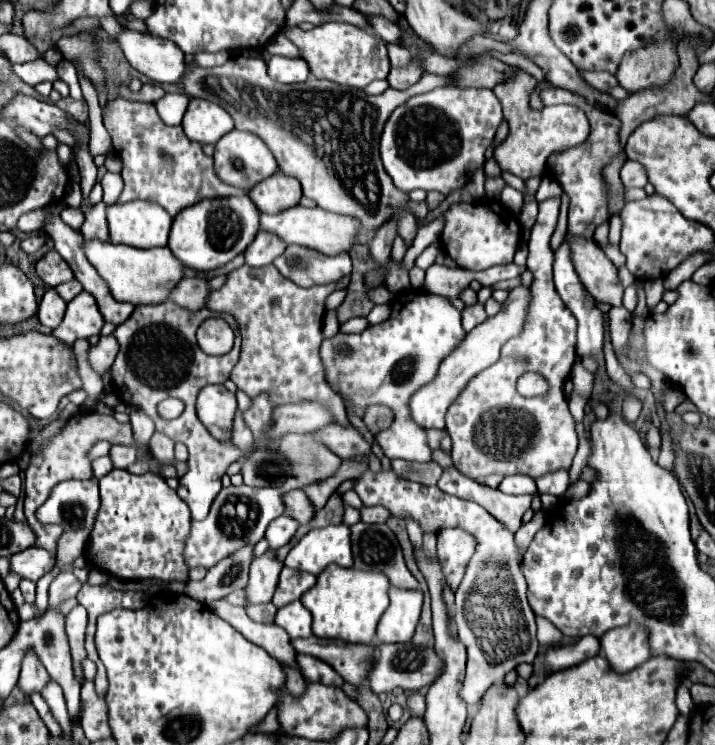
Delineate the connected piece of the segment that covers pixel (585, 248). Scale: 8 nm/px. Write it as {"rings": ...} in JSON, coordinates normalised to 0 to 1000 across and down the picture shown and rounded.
{"rings":[[[803,322],[800,349],[817,387],[842,408],[870,411],[873,384],[864,373],[862,357],[848,346],[848,341],[831,328],[831,322]]]}

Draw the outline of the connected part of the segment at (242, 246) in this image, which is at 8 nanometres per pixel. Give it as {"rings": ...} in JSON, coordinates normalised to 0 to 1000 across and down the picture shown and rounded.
{"rings":[[[347,260],[280,268],[277,274],[252,282],[252,287],[241,295],[235,333],[249,349],[271,362],[299,362],[344,336],[344,330],[364,309],[361,295],[364,282],[358,279],[358,274],[352,274]]]}

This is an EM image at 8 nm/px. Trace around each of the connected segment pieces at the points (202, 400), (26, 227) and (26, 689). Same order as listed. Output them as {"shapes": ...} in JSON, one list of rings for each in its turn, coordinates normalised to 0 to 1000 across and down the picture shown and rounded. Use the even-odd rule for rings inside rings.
{"shapes":[[[[310,515],[288,518],[277,529],[277,561],[302,591],[316,593],[324,588],[324,566],[330,550],[330,532],[319,526]]],[[[48,282],[48,285],[39,285],[39,287],[34,287],[28,295],[25,295],[25,309],[28,311],[50,311],[53,306],[56,306],[56,301],[59,301],[59,290],[62,290],[62,282]]],[[[39,875],[39,881],[34,883],[34,891],[31,891],[25,923],[34,929],[34,934],[45,934],[48,929],[56,929],[67,915],[70,915],[70,907],[67,907],[64,897],[56,894],[56,886],[50,886],[50,881],[45,881],[45,875]]]]}

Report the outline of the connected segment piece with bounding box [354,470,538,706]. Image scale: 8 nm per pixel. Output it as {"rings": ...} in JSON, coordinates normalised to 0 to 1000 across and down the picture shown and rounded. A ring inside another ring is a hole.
{"rings":[[[551,631],[543,634],[509,634],[509,639],[501,642],[501,650],[495,652],[495,658],[501,660],[501,666],[506,668],[509,679],[537,679],[543,682],[551,693],[568,698],[576,695],[579,701],[585,701],[590,717],[596,714],[615,714],[621,709],[646,709],[649,714],[660,717],[666,722],[666,738],[663,746],[657,749],[655,760],[652,760],[652,770],[638,792],[638,838],[641,838],[641,854],[643,862],[652,867],[652,878],[655,878],[655,891],[652,891],[652,910],[649,910],[649,923],[646,923],[646,937],[655,948],[669,945],[674,932],[697,913],[702,913],[713,899],[719,899],[724,891],[738,889],[744,891],[750,878],[752,878],[752,859],[750,859],[750,835],[747,835],[747,821],[738,813],[736,805],[736,779],[730,773],[727,765],[727,754],[730,754],[730,744],[727,736],[719,728],[719,717],[699,703],[688,690],[683,690],[671,677],[666,674],[655,674],[638,666],[629,666],[624,660],[618,660],[613,652],[593,652],[576,644],[565,644],[557,642]]]}

